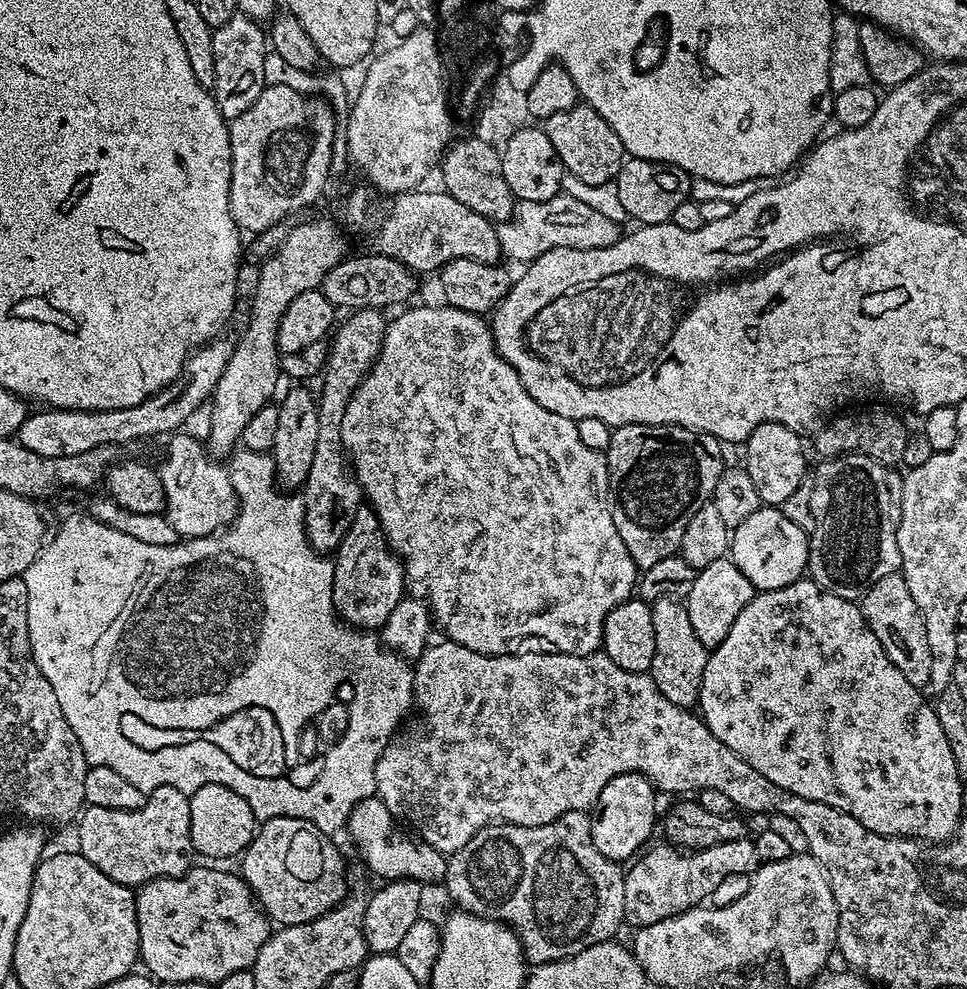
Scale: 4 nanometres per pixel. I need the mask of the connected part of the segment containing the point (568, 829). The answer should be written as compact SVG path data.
M567 812L562 814L562 818L558 818L546 826L518 826L517 824L501 824L499 822L487 824L485 828L478 830L478 834L474 834L474 838L470 838L470 842L466 842L466 846L462 846L462 850L453 852L447 857L448 872L444 876L443 883L445 885L448 884L449 898L456 903L453 905L459 911L469 912L487 920L498 920L500 923L507 924L508 927L513 928L516 935L520 938L520 944L524 947L525 961L532 966L565 960L574 954L582 954L582 950L586 950L590 946L612 940L615 937L615 932L619 930L620 924L623 925L625 923L625 869L617 861L606 858L606 854L600 853L598 846L594 846L594 838L590 834L591 825L592 817L588 812Z

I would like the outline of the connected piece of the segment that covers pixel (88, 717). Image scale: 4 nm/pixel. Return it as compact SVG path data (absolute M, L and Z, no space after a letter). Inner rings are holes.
M241 447L230 457L230 475L238 497L235 521L221 531L211 532L209 536L194 536L170 546L149 546L147 542L138 542L138 538L130 538L130 534L122 534L122 530L114 530L87 514L66 517L60 524L60 533L57 536L55 533L45 543L38 558L30 562L22 577L28 595L32 657L38 670L42 670L46 682L54 686L58 706L62 706L62 714L66 714L66 722L70 722L70 730L74 730L89 766L110 766L110 770L118 770L122 778L127 778L146 794L162 786L174 786L191 794L207 783L221 783L246 798L257 821L273 820L279 816L302 818L306 822L314 822L318 830L336 834L339 828L343 829L347 825L354 806L375 793L374 770L378 766L378 758L390 742L390 736L384 732L391 730L391 718L372 716L368 704L374 703L376 696L384 696L380 704L388 708L390 715L404 716L408 711L411 713L414 708L414 668L400 653L382 646L379 635L368 630L359 632L337 616L332 601L334 563L327 555L316 552L310 546L304 529L303 499L296 494L285 494L277 487L276 463L271 455L267 452L251 452ZM344 676L352 676L352 680L360 684L360 688L356 688L356 705L359 709L350 713L350 734L344 735L344 744L340 744L340 748L328 756L328 768L324 768L320 784L316 784L316 788L308 788L308 792L296 792L296 788L292 788L292 784L280 776L280 764L284 764L284 728L307 729L319 712L327 713L334 698L334 690L340 688Z

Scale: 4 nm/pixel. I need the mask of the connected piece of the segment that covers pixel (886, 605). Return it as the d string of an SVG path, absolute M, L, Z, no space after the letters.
M897 574L874 582L874 586L867 588L858 603L870 630L874 630L874 638L882 642L882 650L886 650L886 658L890 658L890 662L894 662L894 666L902 670L902 675L915 688L923 689L930 678L931 658L929 643L926 640L926 625L904 577Z

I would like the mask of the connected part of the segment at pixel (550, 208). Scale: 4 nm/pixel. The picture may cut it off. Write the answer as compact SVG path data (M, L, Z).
M565 194L550 198L546 202L520 202L512 217L503 221L498 227L498 240L505 257L512 260L531 262L546 250L555 248L577 248L594 250L609 248L618 242L622 235L619 223L611 221L585 202Z

